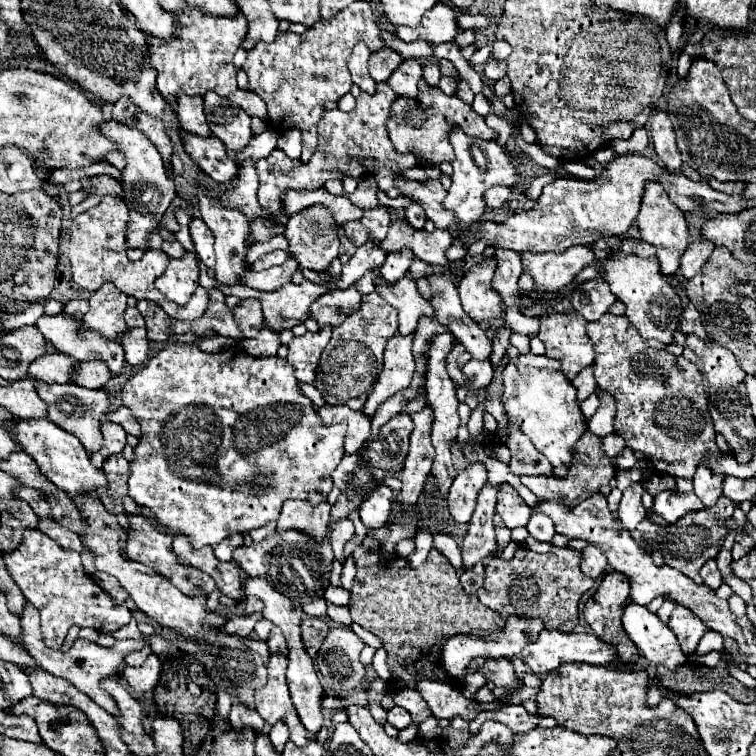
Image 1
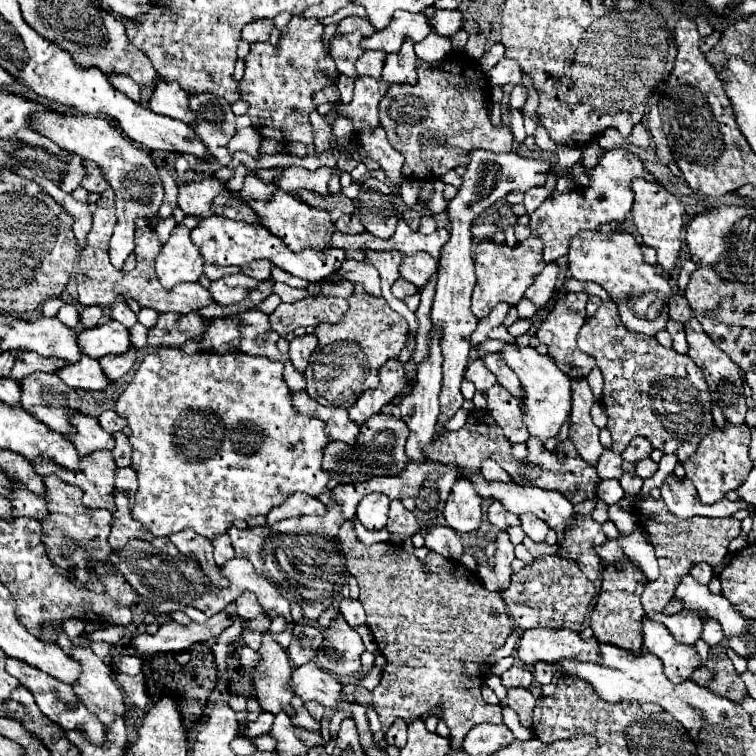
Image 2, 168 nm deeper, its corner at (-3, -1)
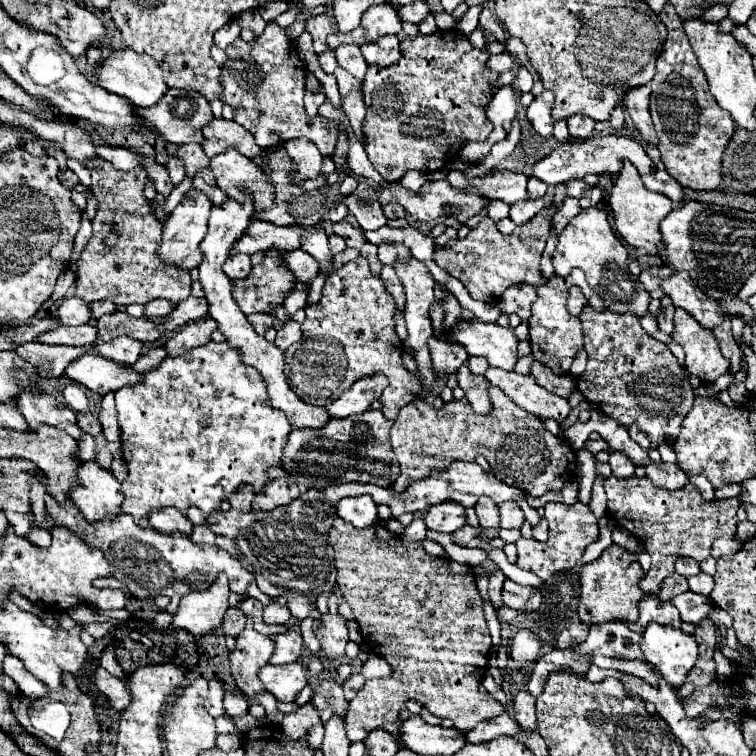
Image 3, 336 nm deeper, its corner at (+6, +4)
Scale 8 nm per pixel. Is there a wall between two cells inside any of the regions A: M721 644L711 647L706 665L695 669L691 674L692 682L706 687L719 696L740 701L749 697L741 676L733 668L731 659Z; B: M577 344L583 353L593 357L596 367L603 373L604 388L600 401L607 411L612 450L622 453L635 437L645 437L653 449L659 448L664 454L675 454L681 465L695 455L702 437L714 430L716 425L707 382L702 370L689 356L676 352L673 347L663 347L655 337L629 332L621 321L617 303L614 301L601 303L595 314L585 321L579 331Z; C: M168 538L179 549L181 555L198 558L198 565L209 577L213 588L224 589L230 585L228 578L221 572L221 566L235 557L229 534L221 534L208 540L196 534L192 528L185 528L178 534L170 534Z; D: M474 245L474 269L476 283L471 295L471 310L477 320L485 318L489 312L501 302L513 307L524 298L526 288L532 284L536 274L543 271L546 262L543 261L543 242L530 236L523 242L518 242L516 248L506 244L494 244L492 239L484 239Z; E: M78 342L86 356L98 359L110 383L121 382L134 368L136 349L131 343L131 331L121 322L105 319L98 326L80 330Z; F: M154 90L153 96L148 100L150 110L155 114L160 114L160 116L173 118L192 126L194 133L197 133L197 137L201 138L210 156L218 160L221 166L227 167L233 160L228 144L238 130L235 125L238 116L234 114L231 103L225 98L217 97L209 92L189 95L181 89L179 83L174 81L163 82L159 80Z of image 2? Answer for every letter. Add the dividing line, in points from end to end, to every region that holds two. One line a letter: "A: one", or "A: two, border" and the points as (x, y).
A: one
B: one
C: two, border (211, 540), (213, 560), (220, 567)
D: one
E: two, border (134, 348), (130, 348), (124, 353), (106, 353), (97, 358)
F: two, border (190, 95), (188, 97), (188, 105), (194, 117), (192, 126)

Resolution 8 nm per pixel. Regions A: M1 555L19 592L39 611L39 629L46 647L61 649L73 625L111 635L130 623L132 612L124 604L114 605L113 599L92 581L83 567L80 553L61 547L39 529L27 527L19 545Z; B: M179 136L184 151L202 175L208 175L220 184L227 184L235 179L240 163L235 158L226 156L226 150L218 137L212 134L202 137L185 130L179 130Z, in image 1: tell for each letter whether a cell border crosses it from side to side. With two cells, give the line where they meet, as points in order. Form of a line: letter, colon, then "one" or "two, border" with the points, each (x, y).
A: one
B: one

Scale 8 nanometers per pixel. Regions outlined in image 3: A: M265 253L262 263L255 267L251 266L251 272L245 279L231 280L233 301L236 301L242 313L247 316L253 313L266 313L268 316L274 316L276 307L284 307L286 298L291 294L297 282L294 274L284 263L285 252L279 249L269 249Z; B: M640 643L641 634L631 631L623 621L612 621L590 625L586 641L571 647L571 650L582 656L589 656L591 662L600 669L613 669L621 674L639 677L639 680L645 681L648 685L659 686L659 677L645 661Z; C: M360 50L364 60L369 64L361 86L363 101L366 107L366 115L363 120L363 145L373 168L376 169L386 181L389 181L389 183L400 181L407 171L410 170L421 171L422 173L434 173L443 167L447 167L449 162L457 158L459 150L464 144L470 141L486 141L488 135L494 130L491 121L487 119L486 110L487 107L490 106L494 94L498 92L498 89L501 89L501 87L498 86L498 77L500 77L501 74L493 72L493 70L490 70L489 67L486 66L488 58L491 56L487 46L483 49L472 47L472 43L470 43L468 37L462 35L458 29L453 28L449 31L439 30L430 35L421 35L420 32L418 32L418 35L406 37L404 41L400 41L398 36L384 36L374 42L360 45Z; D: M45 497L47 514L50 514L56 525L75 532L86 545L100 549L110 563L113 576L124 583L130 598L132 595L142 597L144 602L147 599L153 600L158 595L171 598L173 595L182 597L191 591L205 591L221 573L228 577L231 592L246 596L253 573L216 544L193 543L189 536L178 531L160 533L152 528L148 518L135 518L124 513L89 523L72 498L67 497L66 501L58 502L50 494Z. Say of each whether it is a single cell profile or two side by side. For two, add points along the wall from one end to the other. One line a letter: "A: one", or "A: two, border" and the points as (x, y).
A: one
B: one
C: two, border (400, 41), (398, 50), (401, 56), (397, 61), (387, 66), (369, 64)
D: one

